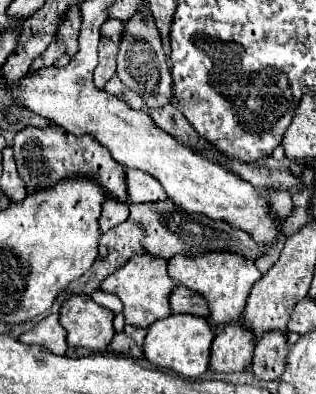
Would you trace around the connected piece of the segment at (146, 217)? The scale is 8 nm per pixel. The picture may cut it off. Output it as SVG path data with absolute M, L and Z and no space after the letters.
M172 200L162 202L146 202L146 204L128 204L130 206L130 218L138 220L146 230L144 248L156 258L170 260L176 254L182 256L196 256L206 252L236 252L240 256L246 256L248 260L256 260L268 252L268 244L258 244L254 238L238 230L222 220L212 220L204 214L190 214L180 210Z

